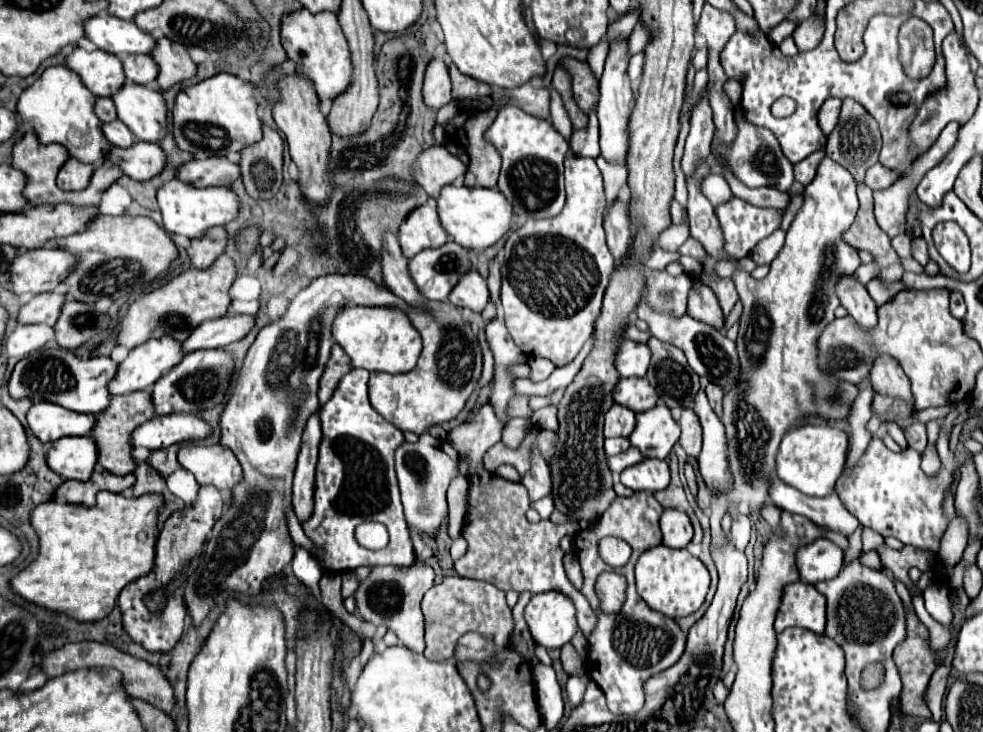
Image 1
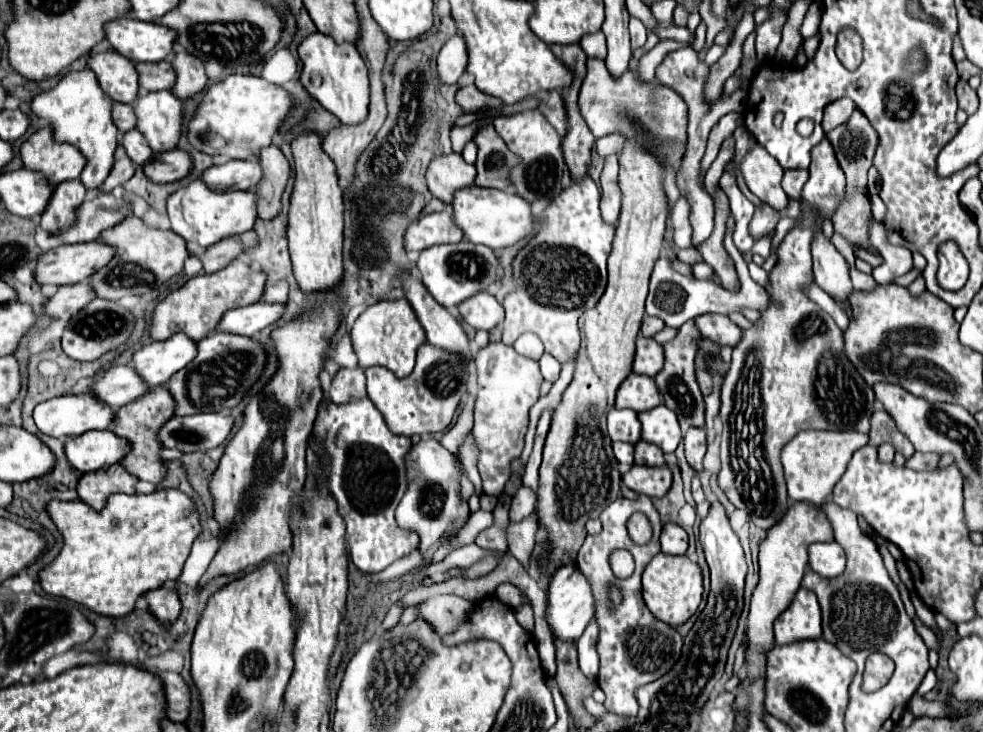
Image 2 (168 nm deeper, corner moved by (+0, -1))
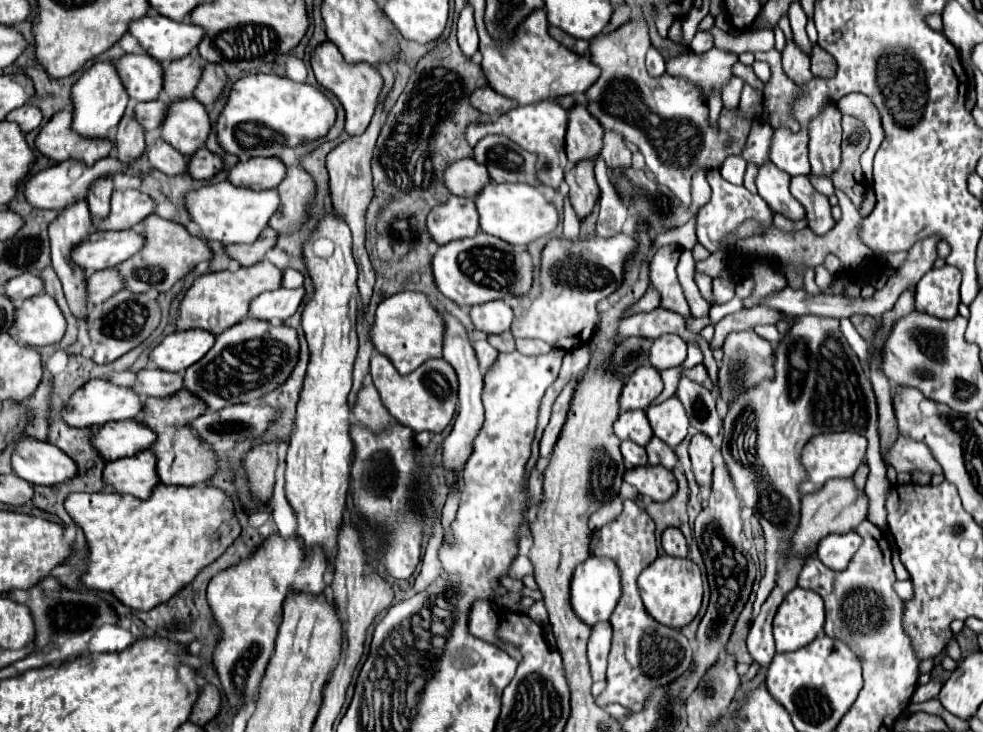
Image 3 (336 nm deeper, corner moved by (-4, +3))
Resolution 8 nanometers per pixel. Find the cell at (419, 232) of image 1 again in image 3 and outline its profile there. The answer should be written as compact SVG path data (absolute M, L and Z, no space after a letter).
M450 196L446 202L430 210L426 228L436 244L446 244L452 240L476 236L478 212L474 208L474 200Z

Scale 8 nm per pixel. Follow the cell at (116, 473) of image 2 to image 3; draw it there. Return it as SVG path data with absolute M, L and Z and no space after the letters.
M144 450L136 456L108 462L102 474L102 482L118 494L130 494L138 500L146 500L152 494L152 488L160 482L158 474L154 474L154 468L154 454Z

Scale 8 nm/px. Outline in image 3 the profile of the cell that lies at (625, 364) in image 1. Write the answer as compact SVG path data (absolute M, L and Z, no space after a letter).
M664 334L652 342L650 364L656 370L666 370L682 364L686 358L686 342L676 334Z

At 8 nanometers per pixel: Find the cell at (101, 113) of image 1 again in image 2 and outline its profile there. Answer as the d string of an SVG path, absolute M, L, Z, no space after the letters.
M114 104L114 124L120 132L128 132L130 128L136 128L136 114L132 104Z

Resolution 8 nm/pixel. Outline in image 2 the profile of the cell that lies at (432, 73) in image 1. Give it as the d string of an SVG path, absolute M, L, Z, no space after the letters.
M456 34L444 44L444 48L440 50L440 56L438 56L438 74L440 74L442 82L446 82L446 84L458 82L458 78L466 70L466 64L468 64L466 42L462 40L460 34Z

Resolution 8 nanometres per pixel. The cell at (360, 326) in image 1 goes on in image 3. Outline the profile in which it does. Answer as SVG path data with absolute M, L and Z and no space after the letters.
M398 292L378 304L370 326L370 340L400 374L410 374L426 360L442 354L442 332L444 324L440 314L422 292Z

